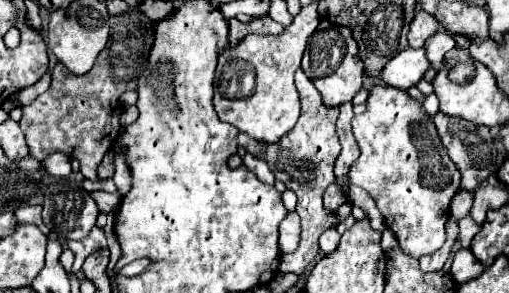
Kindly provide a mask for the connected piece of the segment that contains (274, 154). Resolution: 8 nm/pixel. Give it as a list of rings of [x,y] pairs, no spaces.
[[[303,69],[295,71],[295,87],[299,91],[299,99],[301,99],[301,115],[295,123],[295,126],[287,135],[281,137],[279,143],[263,143],[257,141],[245,133],[239,133],[237,143],[239,147],[247,149],[251,155],[261,157],[269,163],[273,175],[277,181],[283,181],[287,185],[287,189],[295,191],[299,205],[297,205],[297,213],[301,217],[301,245],[297,247],[295,253],[283,255],[281,257],[281,265],[279,271],[287,273],[305,273],[307,265],[315,261],[315,257],[319,255],[319,237],[323,231],[327,229],[335,229],[337,227],[337,215],[329,209],[323,207],[323,191],[329,183],[335,181],[333,175],[333,165],[335,159],[341,151],[339,139],[337,139],[337,131],[335,131],[335,121],[339,115],[339,107],[325,107],[321,103],[321,95],[315,89],[315,85],[307,79],[307,75],[303,73]]]

